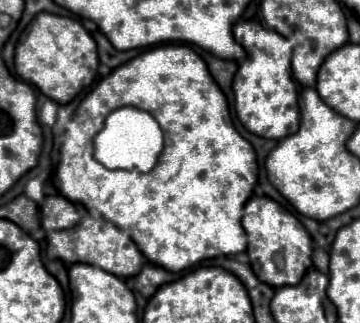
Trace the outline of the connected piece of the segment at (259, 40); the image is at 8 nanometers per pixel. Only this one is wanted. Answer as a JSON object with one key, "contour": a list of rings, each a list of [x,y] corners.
{"contour":[[[239,21],[235,23],[233,33],[247,53],[233,79],[235,111],[239,121],[247,131],[267,139],[285,139],[297,133],[299,105],[297,85],[291,71],[291,43],[277,31],[263,27],[259,21]]]}

